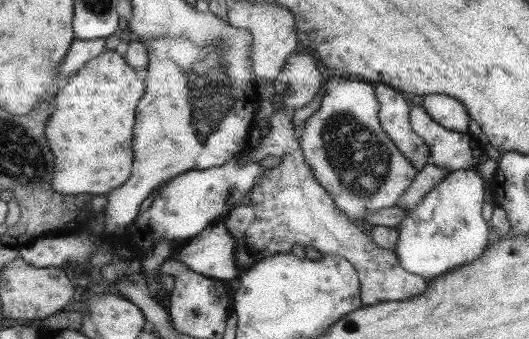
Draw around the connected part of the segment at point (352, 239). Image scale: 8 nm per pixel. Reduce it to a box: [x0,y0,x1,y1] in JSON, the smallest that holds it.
[222,107,427,307]

